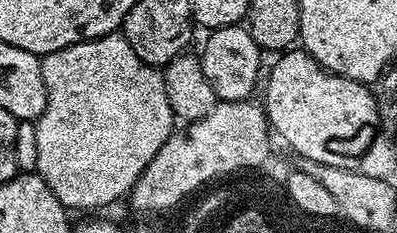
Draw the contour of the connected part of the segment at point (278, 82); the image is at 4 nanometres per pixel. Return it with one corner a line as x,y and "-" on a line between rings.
289,49
277,59
280,60
269,75
267,72
263,84
262,106
268,115
269,128
277,136
280,134
300,159
355,168
359,164
356,162
372,147
367,140
373,139
381,126
377,96
365,84
321,67
320,62
303,49

